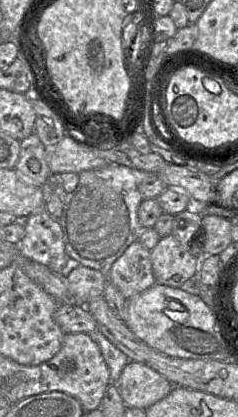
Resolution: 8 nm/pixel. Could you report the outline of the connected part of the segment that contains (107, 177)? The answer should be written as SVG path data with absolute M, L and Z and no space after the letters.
M108 164L101 169L86 170L79 173L76 189L67 193L64 208L58 219L63 232L66 254L78 264L101 272L108 280L113 262L138 237L142 226L138 221L138 208L142 196L138 191L139 184L147 177L148 172L129 168L120 164Z

